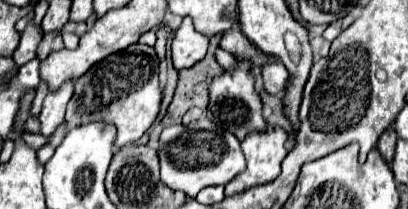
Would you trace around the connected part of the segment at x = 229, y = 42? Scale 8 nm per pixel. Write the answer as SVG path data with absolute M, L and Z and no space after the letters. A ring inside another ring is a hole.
M233 25L229 31L223 33L223 37L221 37L221 41L219 41L219 47L225 49L225 51L229 51L229 53L237 53L237 55L249 57L249 59L253 61L253 65L263 65L265 61L275 59L275 57L267 57L267 55L259 53L259 51L251 45L251 41L239 31L237 25Z

